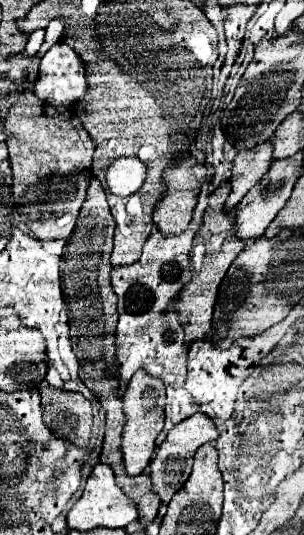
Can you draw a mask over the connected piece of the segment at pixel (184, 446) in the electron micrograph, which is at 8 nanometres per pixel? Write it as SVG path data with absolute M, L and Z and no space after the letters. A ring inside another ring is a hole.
M201 412L185 418L181 424L173 426L165 438L165 442L159 446L153 462L151 462L151 482L153 482L153 492L159 496L163 504L171 500L171 496L187 482L191 474L191 464L193 464L193 454L197 452L199 446L207 442L215 442L219 438L219 432L213 424L213 420Z

